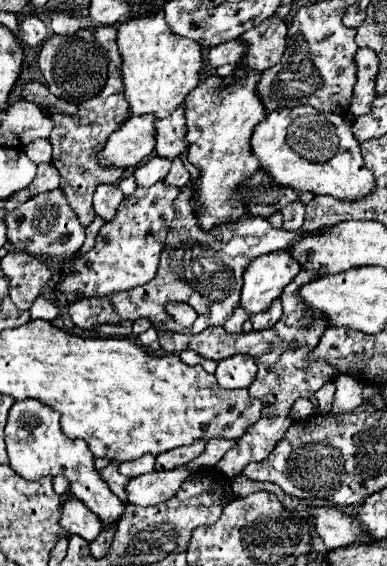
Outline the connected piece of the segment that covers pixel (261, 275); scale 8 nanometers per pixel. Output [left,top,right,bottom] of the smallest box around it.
[240,251,300,315]

